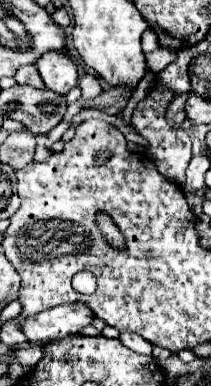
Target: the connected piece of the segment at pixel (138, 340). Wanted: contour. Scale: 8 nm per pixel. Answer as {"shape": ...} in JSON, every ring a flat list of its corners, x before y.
{"shape":[[121,333,119,339,125,343,125,347,129,347,129,349,133,349,133,351,141,351,141,353,145,353,145,355,151,355,151,347,153,347,153,345,151,345,147,339,143,339,143,337,135,335,135,333]]}

